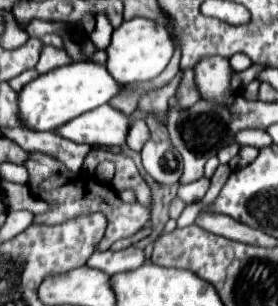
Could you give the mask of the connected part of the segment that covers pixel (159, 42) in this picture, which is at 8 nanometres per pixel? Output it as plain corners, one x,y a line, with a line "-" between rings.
132,18
128,22
122,22
114,30
112,42
106,48
106,52
108,52
108,62
106,62
108,72
114,76
114,80
118,80
118,84
126,86
132,82
154,80
170,62
174,54
174,40
162,24
156,24
154,20
148,18

